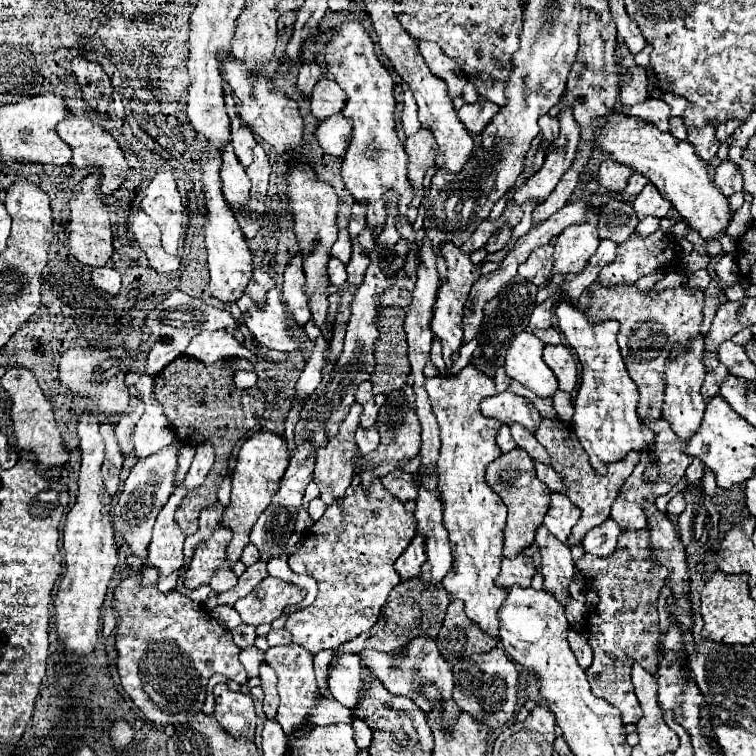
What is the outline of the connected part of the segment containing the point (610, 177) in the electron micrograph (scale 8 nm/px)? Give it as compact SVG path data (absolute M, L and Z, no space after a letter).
M609 158L599 166L597 182L611 192L623 192L623 188L627 186L629 174L631 174L631 168L627 168L625 164L615 164L615 160Z

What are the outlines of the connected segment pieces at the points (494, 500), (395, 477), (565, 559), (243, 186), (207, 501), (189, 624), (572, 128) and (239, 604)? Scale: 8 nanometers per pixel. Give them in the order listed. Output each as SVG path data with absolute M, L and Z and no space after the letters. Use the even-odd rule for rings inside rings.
M465 366L457 376L427 378L425 388L441 430L439 492L443 502L443 526L449 532L453 552L453 566L441 584L453 598L465 602L465 614L469 620L479 624L489 636L499 638L497 612L509 590L495 586L495 578L503 558L507 508L487 486L485 470L501 454L495 442L501 424L479 412L479 400L497 394L497 390L493 380L473 366Z
M393 470L385 478L381 478L381 482L383 482L383 488L389 494L393 494L395 498L399 498L403 504L417 498L417 486L413 482L413 474L407 474L407 472L401 472L401 470Z
M539 526L535 544L539 546L541 552L543 590L555 596L555 600L559 600L559 604L563 604L565 608L569 596L569 584L575 574L571 550L567 544L555 540L555 536L551 536L551 532L547 532L545 526Z
M225 148L221 156L221 188L227 204L245 204L249 200L251 182L245 174L245 168L239 164L233 148Z
M181 356L167 364L163 372L155 376L155 396L165 408L169 422L175 426L177 436L187 444L211 440L217 454L203 488L191 490L191 496L183 500L181 508L175 514L175 520L179 522L185 534L195 534L199 528L199 514L205 508L215 506L219 482L227 474L231 452L239 442L239 416L233 416L233 372L227 372L223 364L227 364L227 360L219 360L215 364L205 366L195 358Z
M133 574L115 588L113 608L117 614L115 648L121 686L135 706L157 724L179 726L201 712L207 680L213 674L225 674L240 685L248 680L231 632L189 596L177 590L159 592L157 586L141 586L139 574Z
M563 96L559 98L559 104L561 112L557 114L557 118L561 124L561 132L551 144L553 150L547 150L547 158L541 170L535 172L515 190L513 198L517 204L523 204L529 198L545 200L575 158L575 150L579 144L579 124L571 112L571 106L567 104L567 100L563 100Z
M267 576L251 594L235 602L235 610L241 614L243 624L259 626L277 620L291 604L299 604L305 598L305 590L285 580Z

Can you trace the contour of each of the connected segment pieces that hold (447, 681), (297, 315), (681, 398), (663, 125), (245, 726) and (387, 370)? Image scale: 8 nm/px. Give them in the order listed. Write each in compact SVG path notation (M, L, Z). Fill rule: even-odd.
M419 636L415 640L411 640L411 644L407 646L407 656L403 656L403 660L399 660L399 664L395 664L395 660L391 660L395 652L379 652L379 650L363 650L359 652L359 658L363 660L365 668L369 668L379 680L383 680L383 686L391 692L391 694L401 694L407 696L409 700L413 700L421 710L431 712L431 704L427 704L427 696L415 696L415 692L419 692L417 682L423 680L425 684L435 684L435 688L439 688L439 700L443 700L443 718L447 720L447 724L453 724L455 716L459 716L459 712L463 712L455 702L453 702L453 674L449 670L449 664L445 662L445 658L439 654L437 650L437 642L427 638L427 636ZM383 670L387 674L383 674Z
M293 256L291 264L287 266L283 274L283 302L287 304L293 320L297 326L305 326L311 320L307 296L303 292L305 286L305 274L303 274L303 256Z
M697 336L695 340L691 340L689 350L683 350L681 346L677 346L673 350L673 360L667 362L665 368L665 400L663 400L663 418L671 424L673 432L681 438L681 440L689 440L699 424L703 422L703 412L705 412L705 402L701 398L701 384L705 380L705 366L703 366L703 336Z
M647 98L641 104L633 104L627 112L627 116L635 116L639 120L651 120L651 124L655 124L661 132L669 130L669 106L659 100L659 98Z
M227 684L215 686L215 712L217 722L233 736L253 740L255 734L255 706L251 696L231 692Z
M383 306L377 312L379 338L375 340L375 348L373 348L373 356L375 356L375 372L371 376L373 394L391 394L393 390L399 390L407 384L411 368L409 368L409 360L407 360L407 338L405 338L405 330L403 330L403 320L405 320L405 312L401 308Z

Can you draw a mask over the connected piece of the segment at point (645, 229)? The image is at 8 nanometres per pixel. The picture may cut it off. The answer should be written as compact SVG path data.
M645 218L645 220L641 220L639 222L639 226L637 226L637 234L639 236L651 236L651 232L655 232L659 228L659 220L657 218Z

